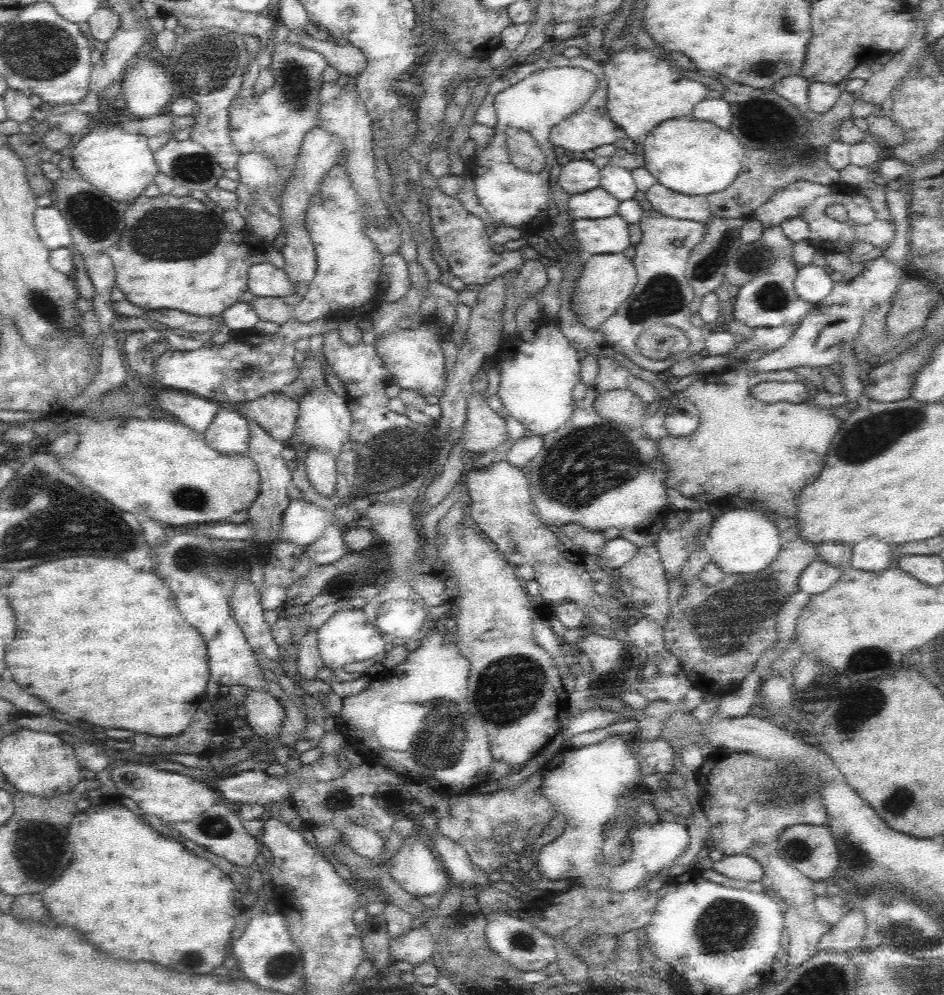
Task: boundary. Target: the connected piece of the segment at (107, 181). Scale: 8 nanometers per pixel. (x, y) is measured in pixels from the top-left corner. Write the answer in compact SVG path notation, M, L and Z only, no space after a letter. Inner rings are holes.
M100 126L98 130L86 134L69 152L78 175L118 202L130 204L136 200L150 184L154 184L159 173L153 152L148 146L148 137L118 126Z

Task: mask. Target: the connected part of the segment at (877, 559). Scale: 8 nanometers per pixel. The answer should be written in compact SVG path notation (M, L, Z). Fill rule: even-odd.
M878 538L862 539L853 546L851 566L863 571L882 572L888 566L895 565L895 555L891 551L892 546L880 542Z

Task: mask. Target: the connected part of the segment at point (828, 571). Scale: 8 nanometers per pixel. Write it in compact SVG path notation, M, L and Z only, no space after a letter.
M820 558L814 560L804 568L798 576L801 591L810 594L821 594L829 590L834 582L842 576L842 569Z

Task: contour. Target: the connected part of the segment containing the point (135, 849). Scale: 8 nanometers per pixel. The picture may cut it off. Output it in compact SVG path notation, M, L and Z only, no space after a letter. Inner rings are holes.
M108 802L106 806L90 806L86 812L78 811L76 820L72 820L68 833L68 841L74 848L74 856L68 864L68 868L62 872L62 876L52 882L52 886L48 886L43 890L42 898L44 898L44 906L50 910L52 918L58 920L58 924L68 924L68 926L78 926L88 942L108 954L126 958L126 960L146 960L146 962L158 962L162 966L174 968L178 972L188 972L188 974L211 974L218 966L224 963L226 956L226 946L230 942L231 933L234 930L236 916L242 914L242 910L236 906L236 896L234 892L238 886L232 882L230 876L223 873L222 870L214 865L206 858L200 858L192 852L188 852L186 848L182 848L180 842L174 842L172 838L160 836L158 832L154 832L148 824L144 824L134 812L126 810L120 802Z

